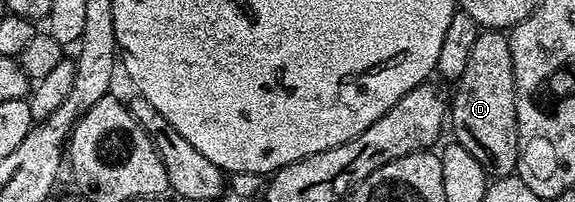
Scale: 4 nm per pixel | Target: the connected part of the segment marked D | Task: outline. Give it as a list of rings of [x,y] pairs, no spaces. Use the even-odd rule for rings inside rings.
[[[481,29],[478,40],[474,40],[474,48],[470,48],[470,56],[466,60],[466,72],[462,72],[457,86],[460,87],[457,88],[456,95],[451,95],[450,98],[450,126],[456,129],[455,141],[468,149],[474,160],[478,160],[485,172],[493,179],[515,175],[518,160],[518,120],[514,64],[510,56],[507,33]]]

